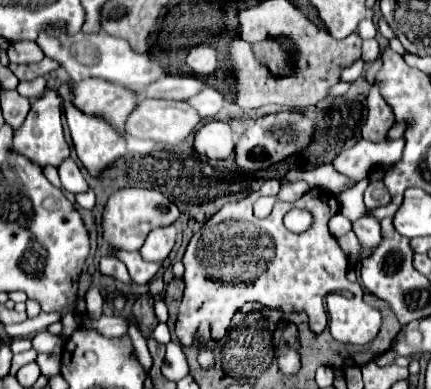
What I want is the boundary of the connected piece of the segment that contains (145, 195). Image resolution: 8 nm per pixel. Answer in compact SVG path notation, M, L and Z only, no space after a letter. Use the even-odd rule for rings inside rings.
M122 188L108 198L108 204L104 210L104 242L110 248L138 250L152 228L174 224L178 220L178 214L180 212L170 212L170 200L162 196L158 190Z

